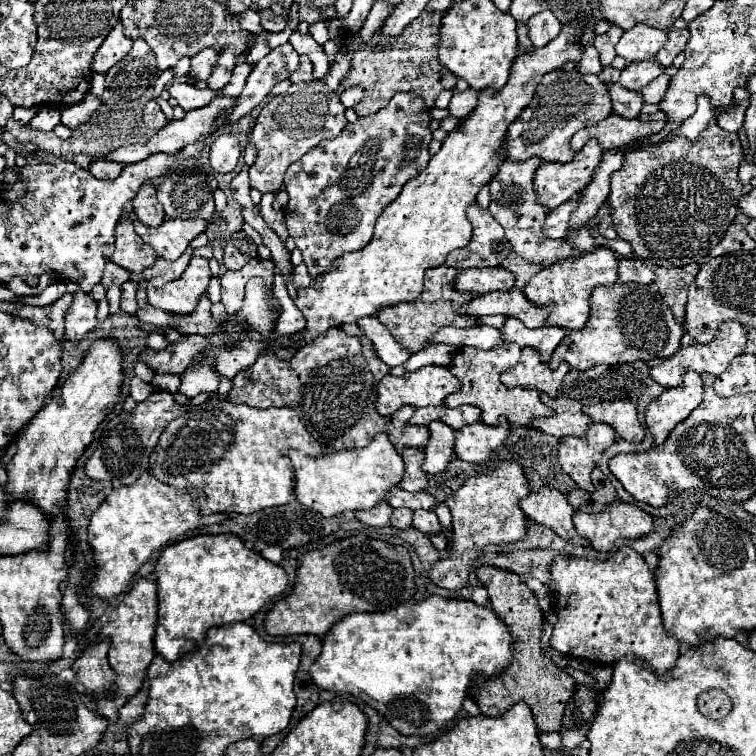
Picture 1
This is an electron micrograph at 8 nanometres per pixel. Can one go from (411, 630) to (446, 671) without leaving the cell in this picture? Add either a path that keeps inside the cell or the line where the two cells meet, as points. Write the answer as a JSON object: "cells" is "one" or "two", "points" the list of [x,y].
{"cells":"one","points":[[434,670]]}

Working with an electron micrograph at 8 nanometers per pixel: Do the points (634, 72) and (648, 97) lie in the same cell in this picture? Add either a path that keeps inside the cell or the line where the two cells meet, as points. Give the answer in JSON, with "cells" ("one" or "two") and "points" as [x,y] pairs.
{"cells":"two","points":[[641,92],[645,85],[648,85],[653,79],[664,73]]}

